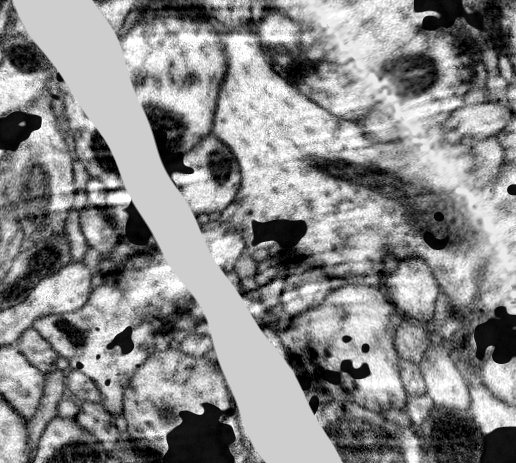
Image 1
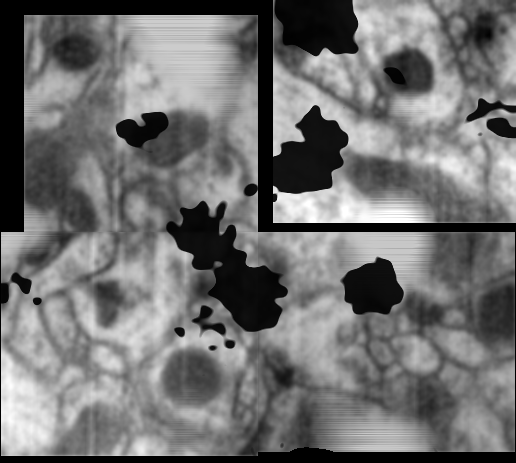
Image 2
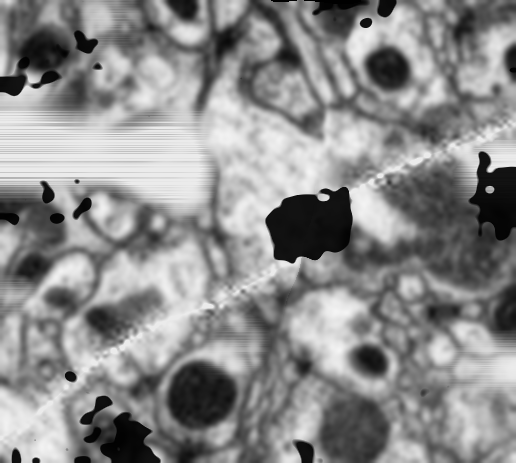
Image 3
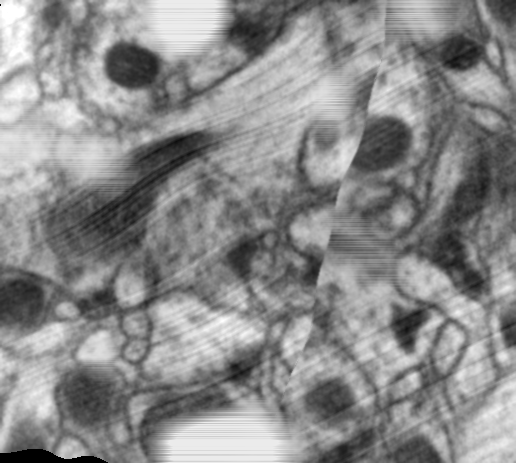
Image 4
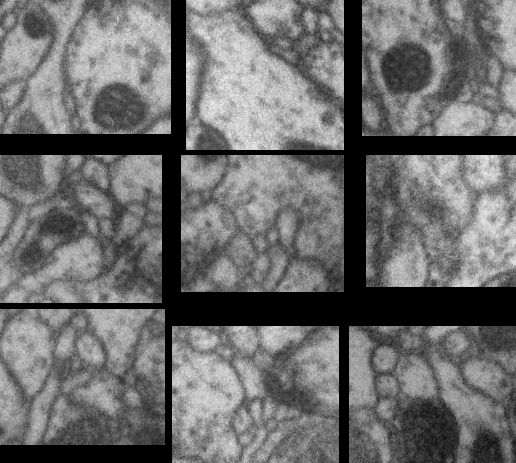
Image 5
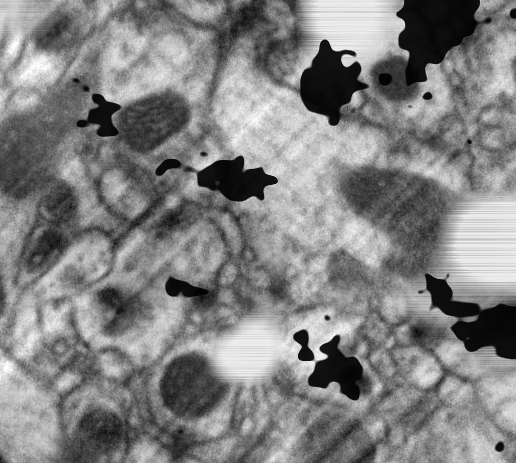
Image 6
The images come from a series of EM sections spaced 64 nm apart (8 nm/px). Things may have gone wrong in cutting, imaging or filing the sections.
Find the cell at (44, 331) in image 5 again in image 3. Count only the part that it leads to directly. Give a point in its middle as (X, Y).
(4, 353)

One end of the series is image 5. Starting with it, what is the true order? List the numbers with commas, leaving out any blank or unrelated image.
5, 1, 4, 2, 6, 3

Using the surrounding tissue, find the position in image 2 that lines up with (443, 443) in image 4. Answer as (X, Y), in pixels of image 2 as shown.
(64, 416)

